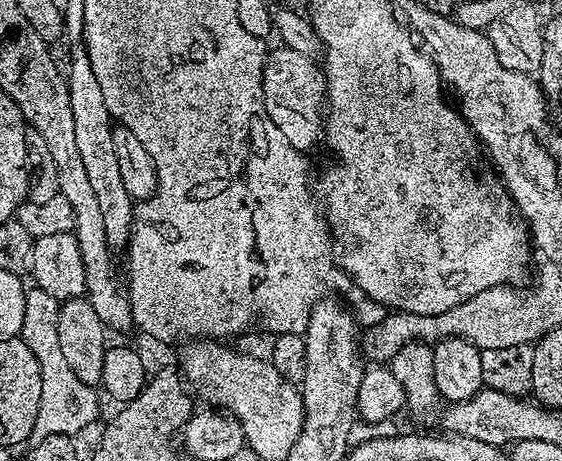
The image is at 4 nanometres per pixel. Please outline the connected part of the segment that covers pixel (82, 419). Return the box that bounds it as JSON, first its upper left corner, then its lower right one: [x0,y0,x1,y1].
[20,286,99,445]

